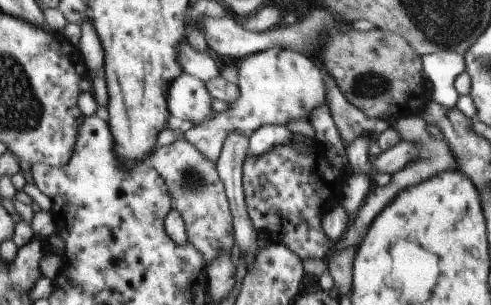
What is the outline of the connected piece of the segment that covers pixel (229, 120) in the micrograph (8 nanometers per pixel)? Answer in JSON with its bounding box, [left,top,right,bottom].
[183,50,327,164]

